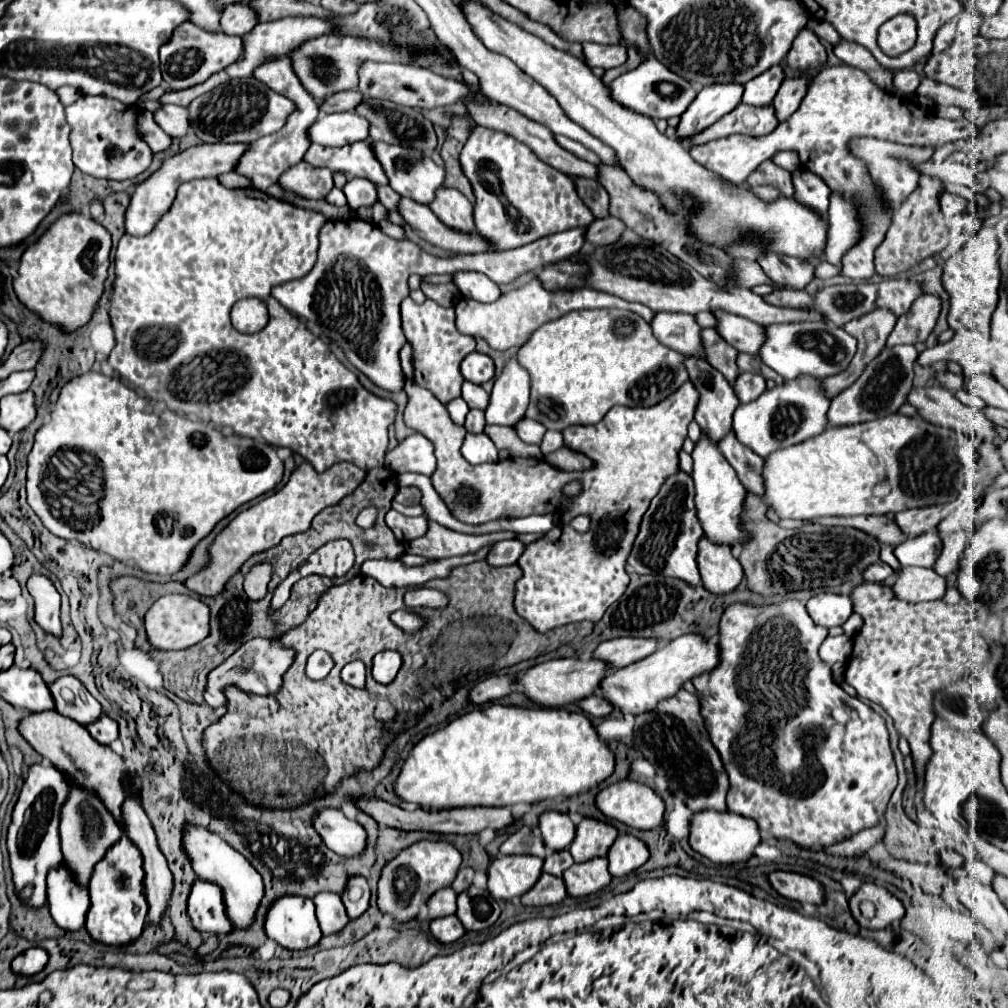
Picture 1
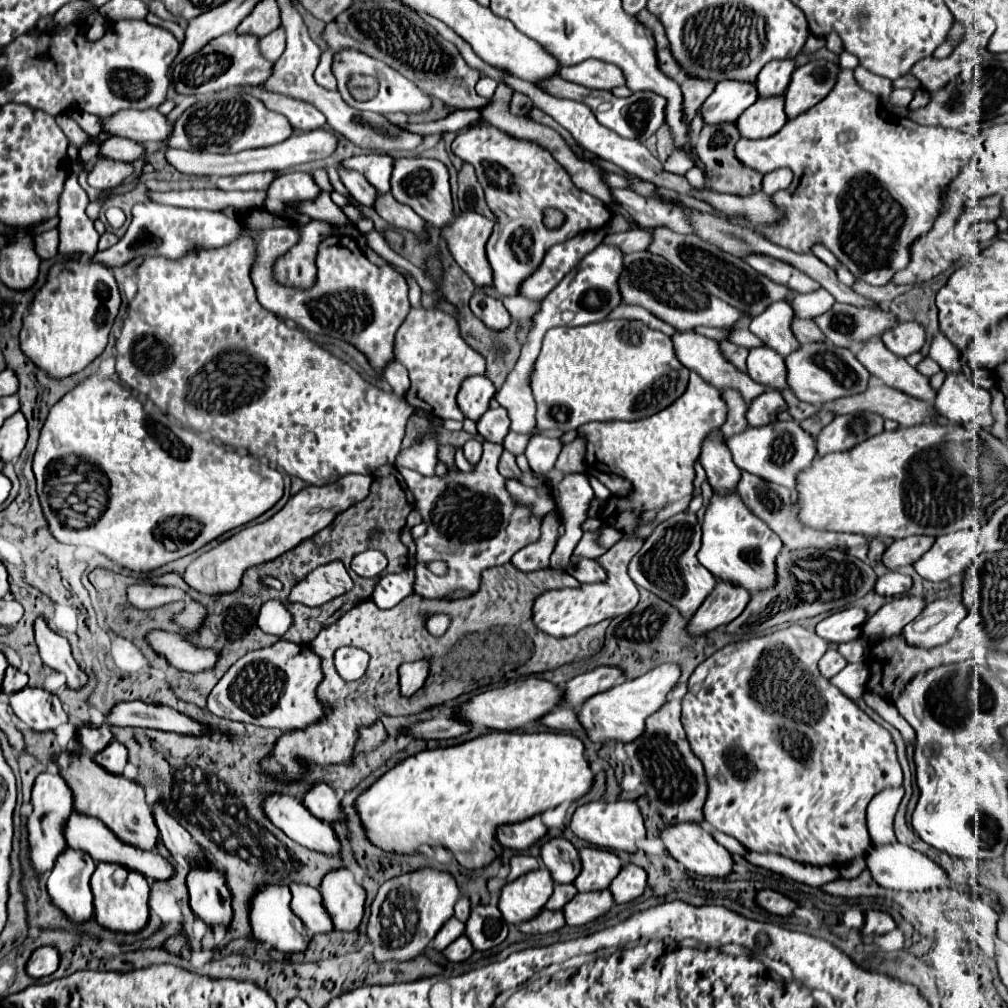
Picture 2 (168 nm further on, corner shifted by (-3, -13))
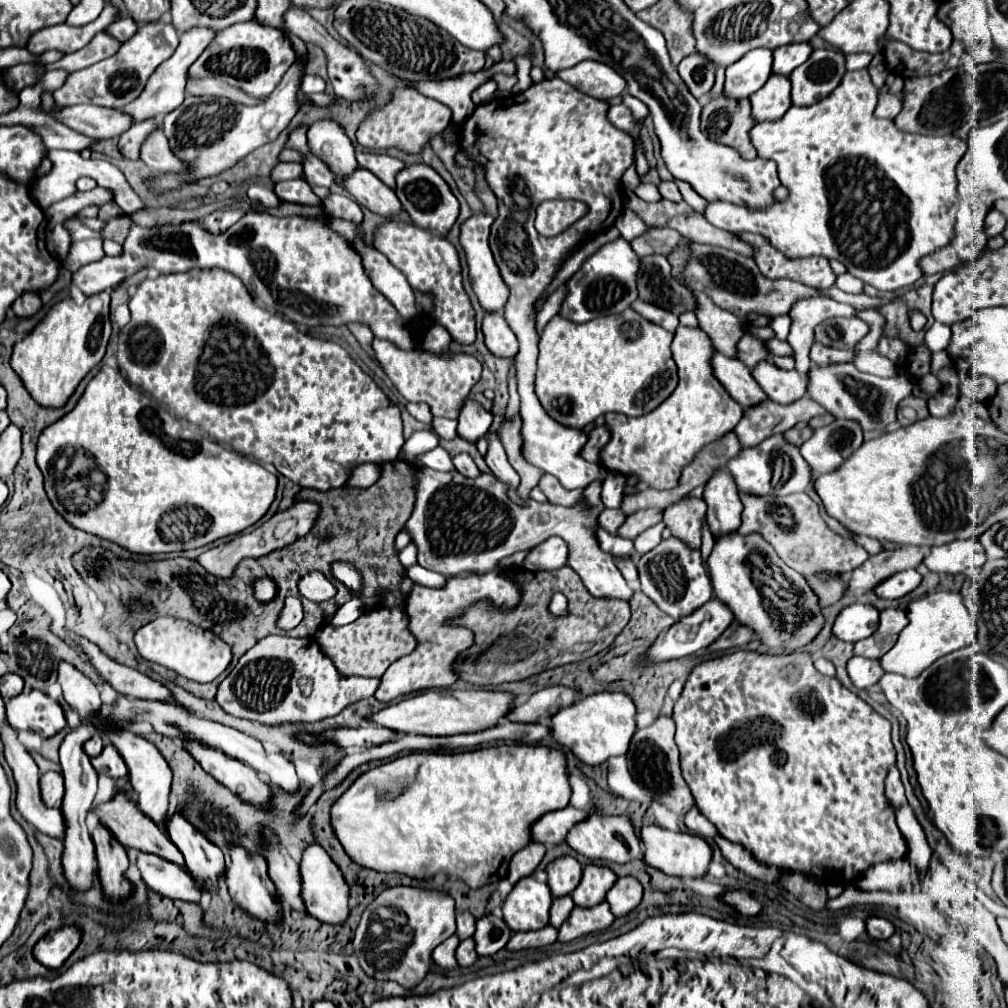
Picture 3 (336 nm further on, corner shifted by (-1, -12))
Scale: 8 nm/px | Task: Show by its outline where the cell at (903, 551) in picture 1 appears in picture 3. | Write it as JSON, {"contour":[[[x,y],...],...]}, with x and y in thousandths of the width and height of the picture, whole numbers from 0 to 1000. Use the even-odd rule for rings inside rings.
{"contour":[[[968,534],[962,536],[946,536],[937,542],[925,544],[925,550],[917,556],[917,560],[925,567],[952,569],[958,565],[974,563],[978,556],[976,544]]]}

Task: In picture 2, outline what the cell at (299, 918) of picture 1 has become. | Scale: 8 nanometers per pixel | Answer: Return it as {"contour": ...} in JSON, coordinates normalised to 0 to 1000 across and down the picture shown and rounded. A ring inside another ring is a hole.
{"contour":[[[268,878],[256,884],[250,892],[248,916],[250,916],[252,932],[256,936],[264,936],[266,939],[276,941],[280,945],[300,945],[304,943],[304,938],[308,938],[308,928],[304,926],[300,912],[288,902],[288,882],[286,880]]]}

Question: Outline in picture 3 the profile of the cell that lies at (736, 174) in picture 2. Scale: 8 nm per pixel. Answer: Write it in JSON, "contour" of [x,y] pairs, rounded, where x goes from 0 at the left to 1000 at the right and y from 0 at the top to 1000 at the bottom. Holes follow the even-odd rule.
{"contour":[[[714,93],[696,107],[696,129],[702,137],[730,147],[738,157],[750,157],[742,131],[748,127],[744,113],[744,99],[722,99]]]}

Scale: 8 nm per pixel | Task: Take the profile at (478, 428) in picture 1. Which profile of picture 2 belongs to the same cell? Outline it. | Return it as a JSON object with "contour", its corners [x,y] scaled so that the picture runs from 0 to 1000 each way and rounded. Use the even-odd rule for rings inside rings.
{"contour":[[[466,436],[466,438],[462,438],[460,439],[460,451],[462,451],[462,455],[466,457],[466,459],[474,459],[476,457],[476,453],[478,453],[478,439],[474,438],[474,436]]]}

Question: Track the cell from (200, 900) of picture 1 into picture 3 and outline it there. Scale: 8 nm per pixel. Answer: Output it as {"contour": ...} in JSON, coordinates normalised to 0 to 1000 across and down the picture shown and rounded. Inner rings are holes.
{"contour":[[[173,806],[165,813],[165,825],[169,833],[177,839],[177,843],[183,847],[185,863],[194,871],[198,877],[202,873],[210,873],[210,877],[216,875],[216,871],[222,867],[222,849],[220,843],[210,837],[200,825],[194,825],[179,806]]]}

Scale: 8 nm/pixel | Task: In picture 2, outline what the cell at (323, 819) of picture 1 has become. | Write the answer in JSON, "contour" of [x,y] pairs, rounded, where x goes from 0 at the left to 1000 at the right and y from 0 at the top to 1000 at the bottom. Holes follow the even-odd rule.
{"contour":[[[270,789],[262,797],[262,807],[266,813],[278,820],[294,836],[323,848],[337,848],[337,830],[327,816],[315,814],[298,793],[286,789]]]}

